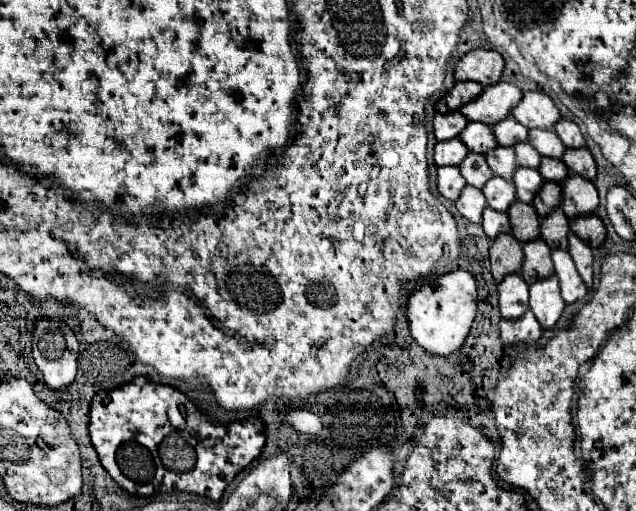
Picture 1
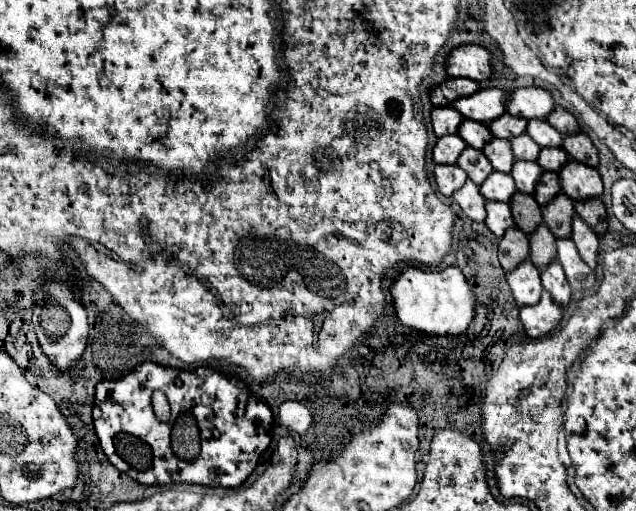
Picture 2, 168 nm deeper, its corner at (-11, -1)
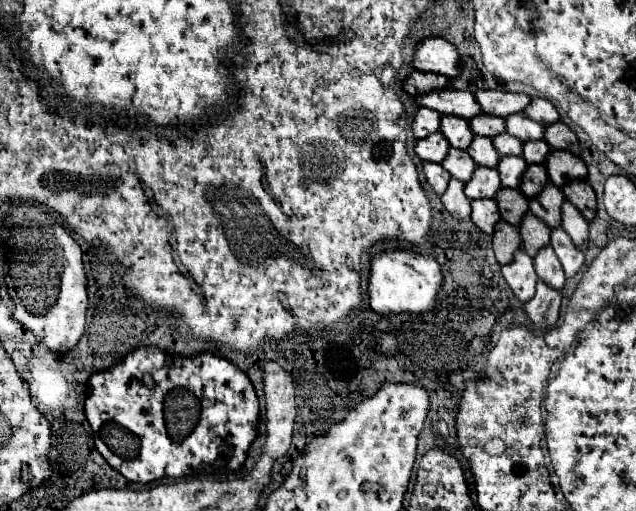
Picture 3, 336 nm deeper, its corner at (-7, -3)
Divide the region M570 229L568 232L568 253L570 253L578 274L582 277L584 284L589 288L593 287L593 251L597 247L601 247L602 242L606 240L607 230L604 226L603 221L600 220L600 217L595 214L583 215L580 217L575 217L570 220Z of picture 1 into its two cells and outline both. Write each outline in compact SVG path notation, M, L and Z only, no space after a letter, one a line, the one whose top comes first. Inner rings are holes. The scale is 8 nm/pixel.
M595 214L583 215L570 220L570 229L592 249L601 247L606 240L607 230L600 217Z
M573 231L568 232L568 243L567 251L575 263L578 274L580 274L586 286L593 287L593 251Z

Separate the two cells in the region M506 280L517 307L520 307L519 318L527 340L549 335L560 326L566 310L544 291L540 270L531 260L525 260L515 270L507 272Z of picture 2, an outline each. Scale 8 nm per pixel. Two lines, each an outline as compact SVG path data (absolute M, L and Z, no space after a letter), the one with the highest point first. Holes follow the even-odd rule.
M525 260L515 270L507 272L506 280L517 307L533 306L539 303L544 289L540 270L535 268L531 260Z
M543 291L538 304L520 307L519 318L527 340L549 335L560 326L565 312L553 302L547 291Z

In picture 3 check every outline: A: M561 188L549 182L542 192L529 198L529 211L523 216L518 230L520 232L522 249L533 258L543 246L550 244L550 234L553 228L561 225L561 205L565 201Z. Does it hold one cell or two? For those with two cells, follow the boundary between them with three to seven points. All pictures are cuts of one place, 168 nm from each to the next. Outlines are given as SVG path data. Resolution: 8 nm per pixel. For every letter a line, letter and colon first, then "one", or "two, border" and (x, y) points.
A: two, border (528, 212), (530, 211), (552, 228)

